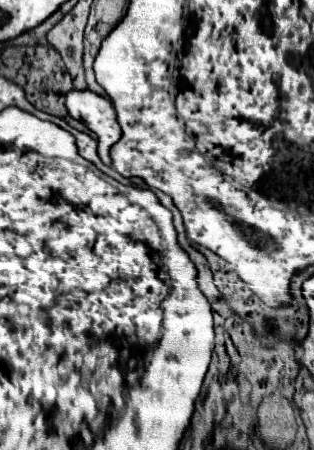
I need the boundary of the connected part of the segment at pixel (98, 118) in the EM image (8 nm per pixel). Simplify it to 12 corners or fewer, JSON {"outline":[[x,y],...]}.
{"outline":[[70,90],[66,110],[98,136],[98,154],[122,134],[112,102],[90,90]]}

